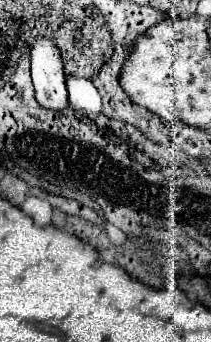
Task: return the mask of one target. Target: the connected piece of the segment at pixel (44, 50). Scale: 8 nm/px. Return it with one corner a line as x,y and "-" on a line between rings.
38,38
32,46
32,80
36,88
36,100
48,110
68,108
66,74
58,48
48,38

